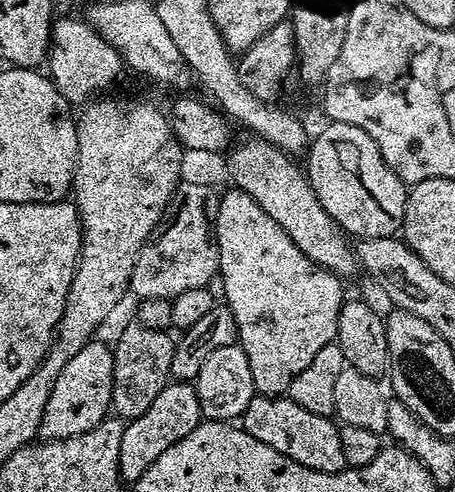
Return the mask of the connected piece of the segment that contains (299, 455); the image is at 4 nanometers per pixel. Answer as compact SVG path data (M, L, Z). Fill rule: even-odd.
M254 395L247 410L239 417L239 424L247 434L251 434L251 438L259 438L259 442L267 442L271 450L279 450L279 454L287 454L291 462L299 462L299 466L307 466L307 470L340 472L346 467L343 446L339 442L338 425L328 416L311 414L311 410L303 410L303 406L299 406L299 402L290 400L288 395Z

